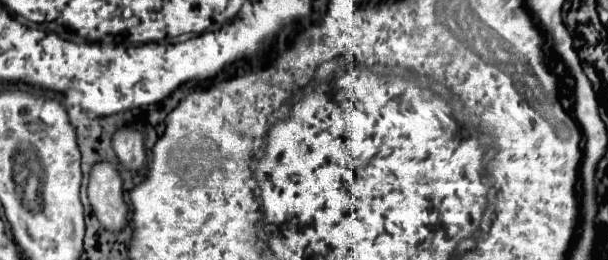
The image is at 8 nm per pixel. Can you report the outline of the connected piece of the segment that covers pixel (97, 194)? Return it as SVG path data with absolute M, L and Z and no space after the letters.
M95 163L89 173L89 201L93 213L105 229L123 229L127 225L127 203L123 201L123 181L113 163Z

